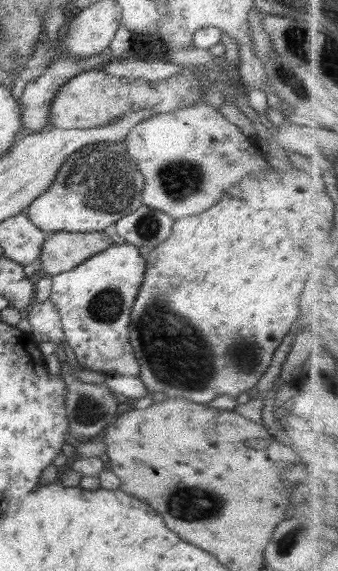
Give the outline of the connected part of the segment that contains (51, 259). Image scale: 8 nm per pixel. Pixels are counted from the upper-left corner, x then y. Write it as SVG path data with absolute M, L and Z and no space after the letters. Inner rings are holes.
M52 232L41 246L38 259L41 274L49 276L70 271L113 244L105 232Z

